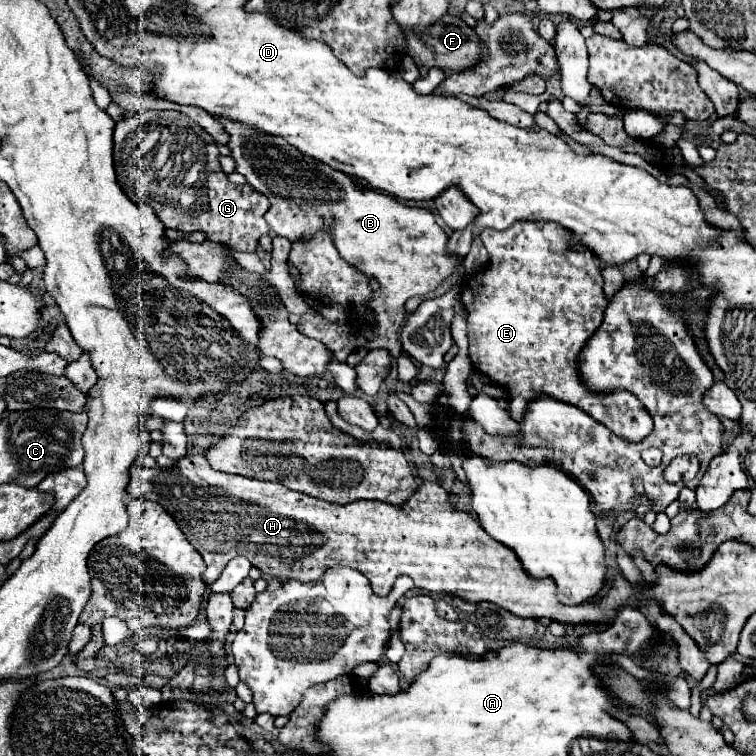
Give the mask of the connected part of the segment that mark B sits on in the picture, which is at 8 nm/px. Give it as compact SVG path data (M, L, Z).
M233 123L233 139L227 147L235 157L237 171L247 177L247 183L253 189L267 195L271 207L265 213L265 221L269 221L269 227L277 235L293 243L299 237L309 237L321 227L331 225L335 229L333 243L341 257L361 269L367 277L375 277L381 285L367 305L377 313L375 325L357 318L338 324L321 315L303 315L297 327L333 349L335 359L343 363L353 349L363 347L389 349L393 357L399 357L403 349L397 341L397 329L403 321L403 303L415 295L435 291L461 263L459 255L449 253L449 235L435 221L435 215L429 209L409 207L387 195L369 191L349 175L301 155L281 137L241 127L239 123Z

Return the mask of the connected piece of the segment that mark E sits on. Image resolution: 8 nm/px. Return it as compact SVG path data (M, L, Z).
M517 221L505 231L483 229L481 241L489 251L489 267L477 275L467 277L467 285L461 293L461 301L469 313L469 357L477 371L487 375L499 387L505 387L509 395L509 413L515 421L523 421L533 399L547 395L583 409L621 439L641 441L653 431L653 419L637 397L621 389L613 393L593 393L579 375L577 357L585 347L585 341L599 329L603 311L607 307L607 297L603 293L599 261L595 261L591 251L587 251L583 245L575 247L571 237L573 235L557 223Z

